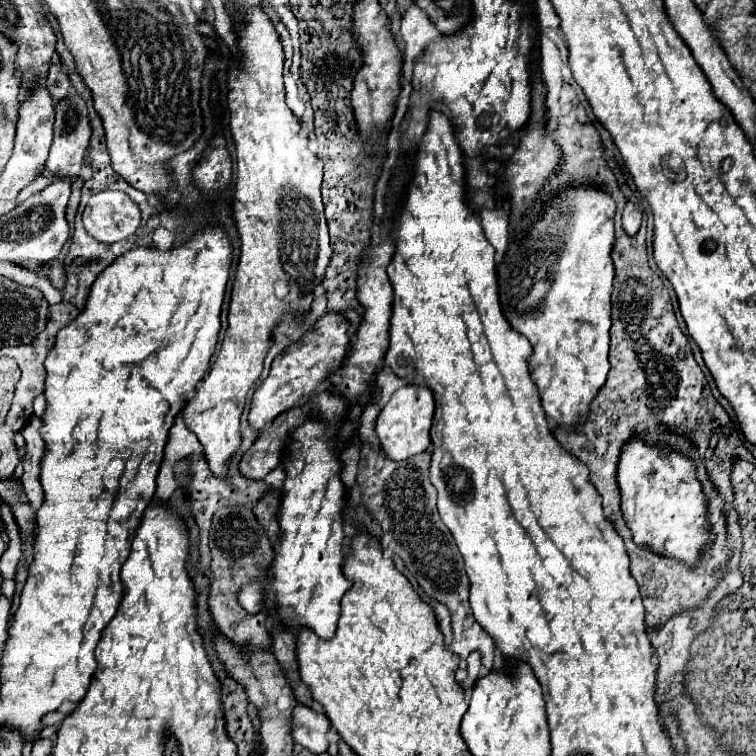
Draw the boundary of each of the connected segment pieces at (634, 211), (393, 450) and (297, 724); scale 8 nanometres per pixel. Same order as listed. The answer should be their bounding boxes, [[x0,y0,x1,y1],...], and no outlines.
[[623,202,641,236],[375,384,435,460],[293,706,331,754]]

